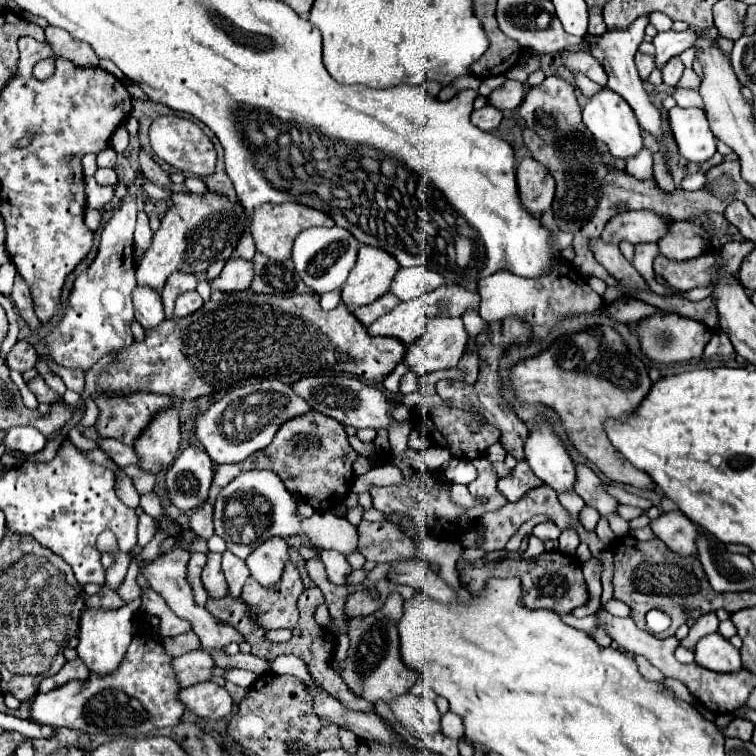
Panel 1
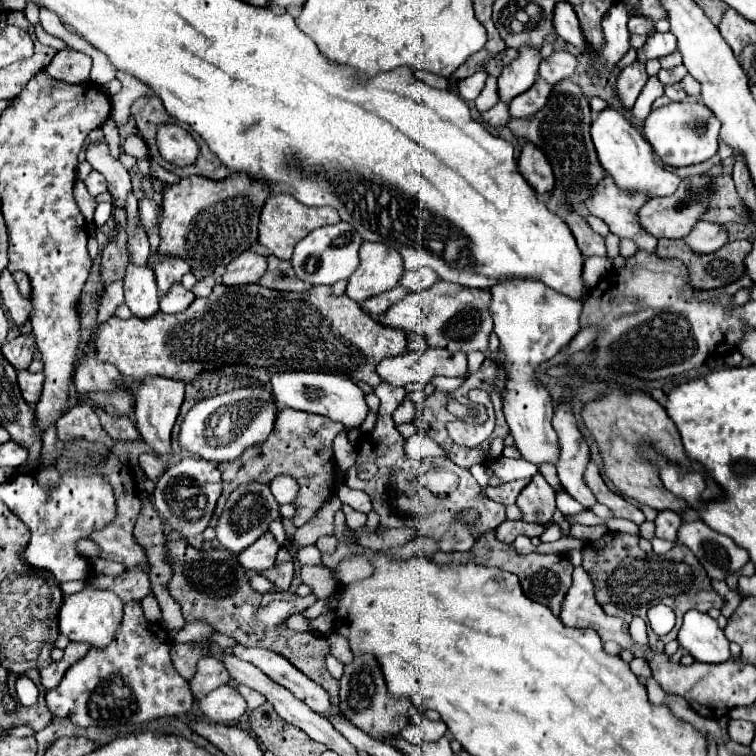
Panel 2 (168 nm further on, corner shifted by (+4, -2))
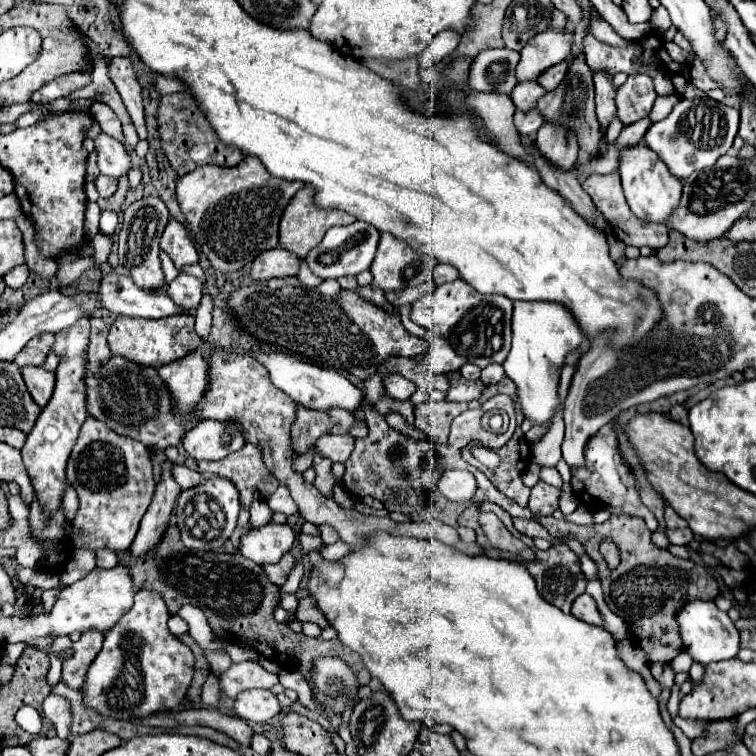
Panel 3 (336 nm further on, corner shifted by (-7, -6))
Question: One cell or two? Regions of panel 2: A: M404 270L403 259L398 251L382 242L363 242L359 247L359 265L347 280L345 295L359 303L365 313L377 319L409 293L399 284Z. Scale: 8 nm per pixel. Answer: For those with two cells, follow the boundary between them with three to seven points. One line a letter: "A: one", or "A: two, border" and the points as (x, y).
A: two, border (398, 284), (390, 290), (366, 298), (359, 304)

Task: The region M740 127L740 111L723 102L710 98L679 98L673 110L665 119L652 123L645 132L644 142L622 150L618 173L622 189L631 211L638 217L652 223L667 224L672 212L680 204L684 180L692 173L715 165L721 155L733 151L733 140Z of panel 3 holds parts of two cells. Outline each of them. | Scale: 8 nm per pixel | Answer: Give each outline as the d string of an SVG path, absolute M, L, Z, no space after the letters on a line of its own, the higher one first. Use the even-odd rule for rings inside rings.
M679 98L665 119L649 126L649 130L645 132L644 142L648 149L659 156L672 175L684 181L692 173L715 165L721 155L733 151L733 140L738 134L739 127L740 111L738 108L728 107L725 103L710 98Z
M645 142L622 150L618 173L621 175L622 189L631 211L638 217L652 223L667 224L672 212L680 204L683 194L683 180L672 175L654 151Z

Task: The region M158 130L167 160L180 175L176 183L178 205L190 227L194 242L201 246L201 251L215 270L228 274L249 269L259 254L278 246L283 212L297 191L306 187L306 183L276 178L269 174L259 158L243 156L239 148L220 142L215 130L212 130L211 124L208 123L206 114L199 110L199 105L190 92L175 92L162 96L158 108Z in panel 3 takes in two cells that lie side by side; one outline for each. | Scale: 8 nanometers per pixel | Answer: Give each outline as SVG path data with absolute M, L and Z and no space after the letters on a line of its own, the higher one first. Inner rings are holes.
M175 92L162 96L158 108L158 130L167 160L180 176L191 173L200 165L233 167L239 166L244 159L239 148L220 142L215 130L212 130L208 123L206 114L199 110L199 105L190 92Z
M244 156L239 166L221 167L212 164L200 165L191 173L180 176L176 183L176 197L178 205L184 214L194 242L200 245L208 262L215 270L224 274L249 269L254 259L278 246L279 226L287 204L291 202L297 191L306 187L300 181L288 181L276 178L260 163L255 156Z

